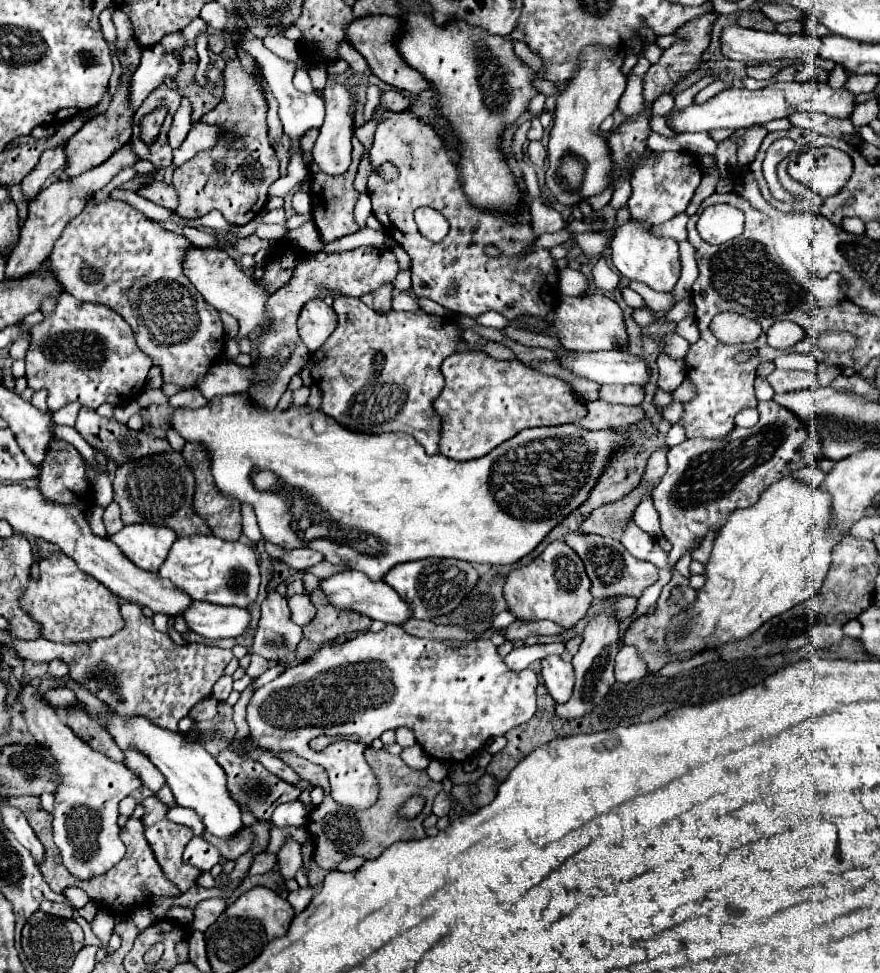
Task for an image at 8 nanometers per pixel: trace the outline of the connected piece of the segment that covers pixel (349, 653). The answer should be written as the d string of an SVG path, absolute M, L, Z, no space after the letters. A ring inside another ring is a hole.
M385 626L381 632L359 632L357 638L353 640L347 640L345 644L327 644L323 646L323 650L315 652L313 658L305 660L305 662L299 662L291 668L287 668L281 676L277 676L273 682L261 686L255 690L251 702L247 704L247 724L249 724L249 730L251 730L251 744L255 748L261 748L261 750L269 750L269 752L291 752L291 754L297 754L306 760L313 762L313 764L321 764L327 774L329 774L329 782L331 782L331 794L333 794L333 800L341 806L349 806L349 808L355 808L355 810L367 810L371 808L375 802L377 802L377 796L379 796L379 782L371 770L371 766L365 762L365 756L363 752L371 746L371 742L375 738L379 738L385 730L389 730L389 718L393 718L393 730L399 728L399 726L407 726L415 732L421 748L425 748L425 752L431 756L431 758L437 758L437 760L445 760L445 762L463 762L467 758L471 758L477 750L481 750L491 738L497 738L497 736L505 736L511 728L519 726L519 724L525 724L533 718L537 706L535 706L535 688L539 684L539 678L537 674L527 668L527 670L521 670L521 672L513 672L505 666L503 658L499 656L497 652L497 646L491 642L491 640L475 640L463 648L451 648L451 646L445 646L443 642L433 642L433 640L423 640L423 638L415 638L411 634L407 634L401 626ZM321 734L329 734L329 736L353 736L357 734L361 742L347 742L347 740L339 740L339 742L333 742L331 746L327 746L325 750L317 752L313 750L309 743L313 738L321 736Z

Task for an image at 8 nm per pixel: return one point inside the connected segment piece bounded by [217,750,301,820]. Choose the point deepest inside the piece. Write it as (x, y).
(251, 785)

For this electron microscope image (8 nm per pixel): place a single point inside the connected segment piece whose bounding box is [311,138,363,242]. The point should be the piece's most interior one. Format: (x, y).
(333, 199)

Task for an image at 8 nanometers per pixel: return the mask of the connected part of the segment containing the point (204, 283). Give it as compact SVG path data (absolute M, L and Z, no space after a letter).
M191 246L189 254L183 256L183 272L187 278L193 282L193 286L203 294L203 298L217 310L225 310L231 316L239 320L239 334L237 338L227 340L227 354L237 356L239 354L239 340L245 338L255 326L263 328L267 322L267 312L265 312L265 302L267 294L261 286L257 286L257 280L251 274L245 274L241 266L229 258L229 254L221 248L199 248Z

